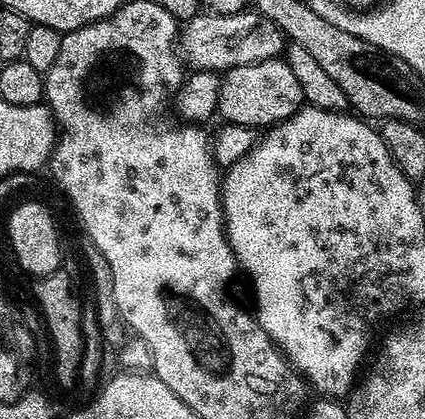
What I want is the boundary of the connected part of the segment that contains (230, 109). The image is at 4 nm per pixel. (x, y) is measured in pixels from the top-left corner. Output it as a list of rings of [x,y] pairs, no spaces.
[[[284,59],[234,67],[223,74],[220,82],[218,113],[229,125],[271,127],[290,119],[304,104],[302,86]]]

